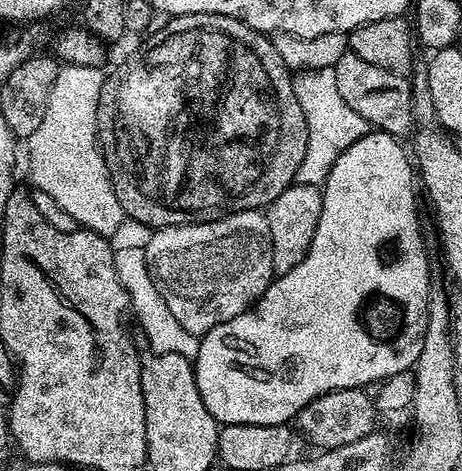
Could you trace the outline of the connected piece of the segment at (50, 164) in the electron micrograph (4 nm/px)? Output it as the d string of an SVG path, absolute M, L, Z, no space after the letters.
M61 65L54 88L50 88L46 116L42 116L42 124L26 140L33 187L46 192L46 196L70 212L77 227L92 230L97 236L112 235L126 221L96 137L98 96L105 77L105 71L99 66Z

